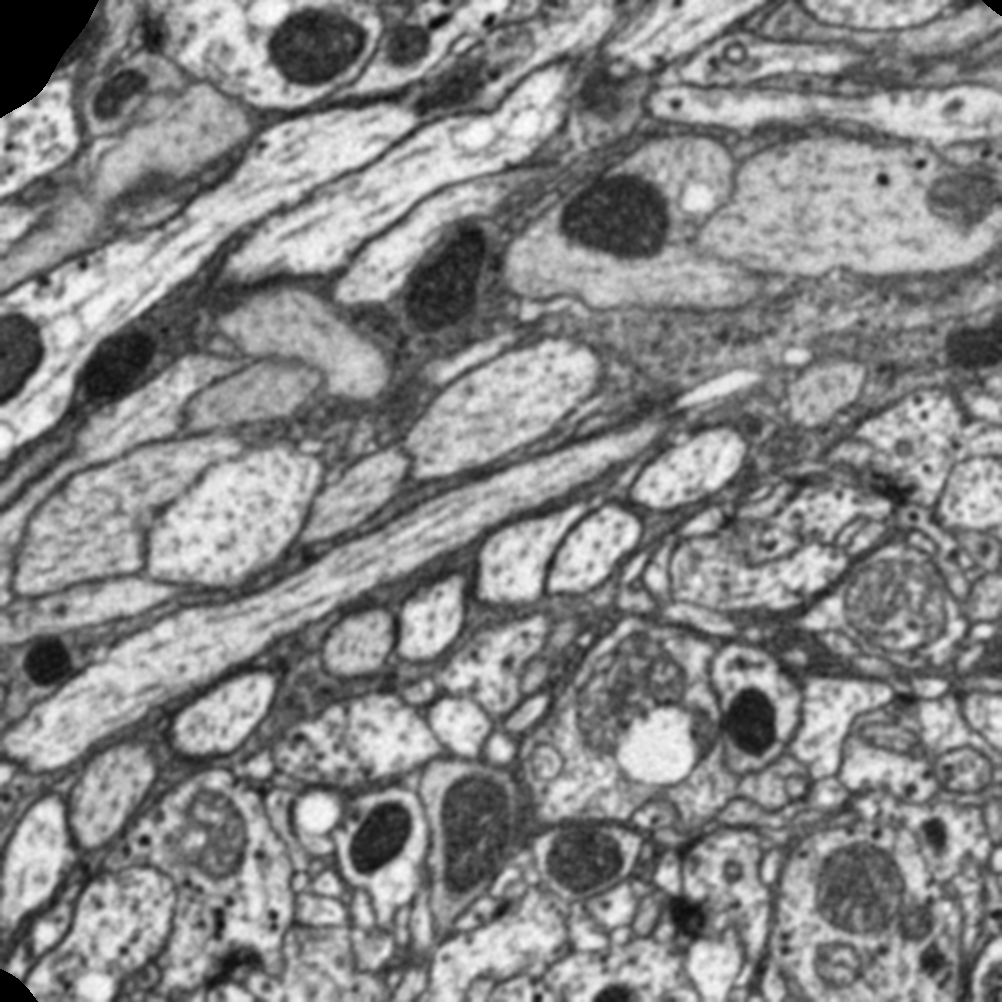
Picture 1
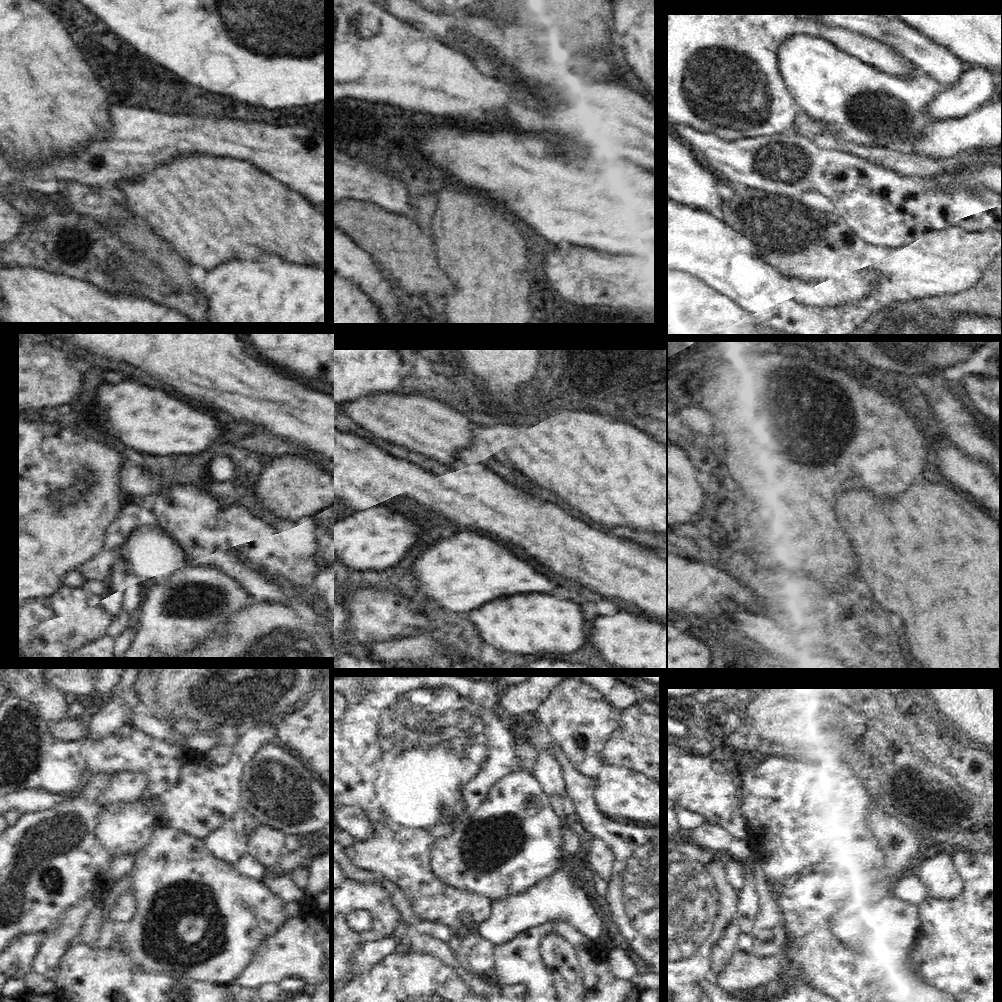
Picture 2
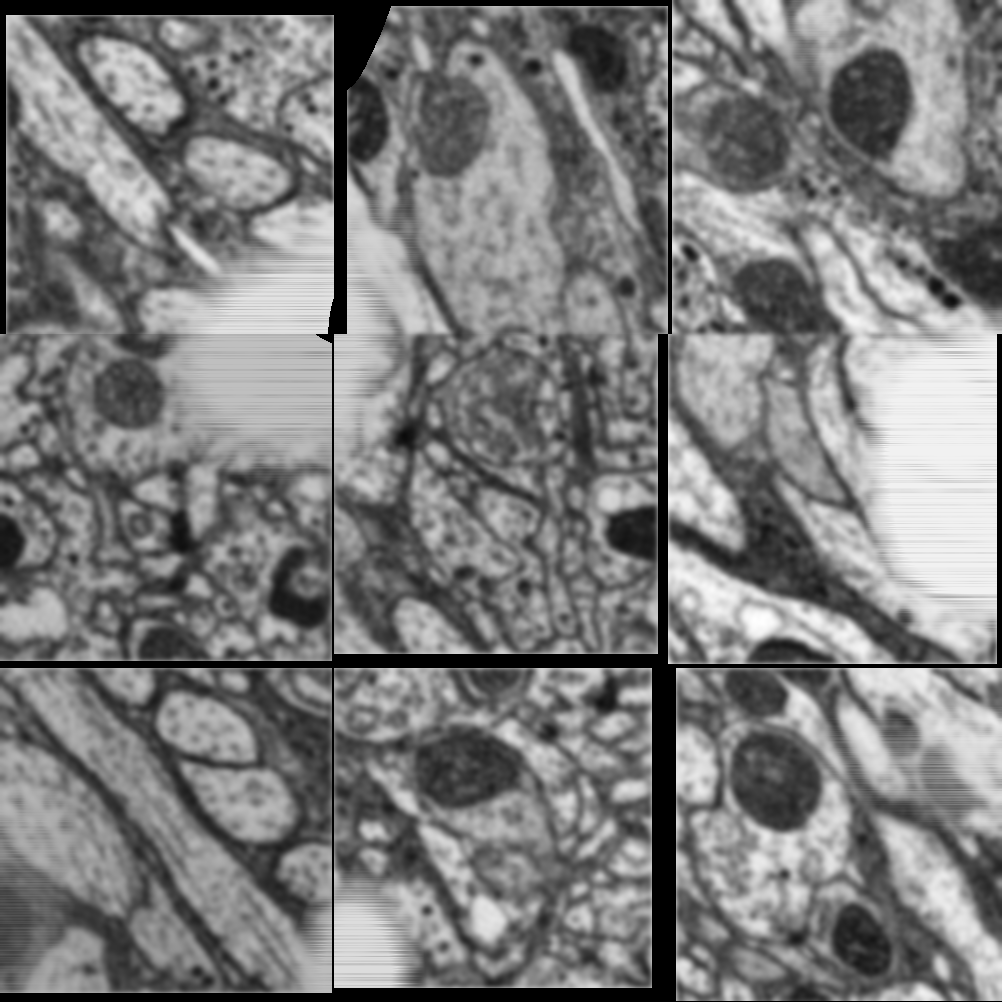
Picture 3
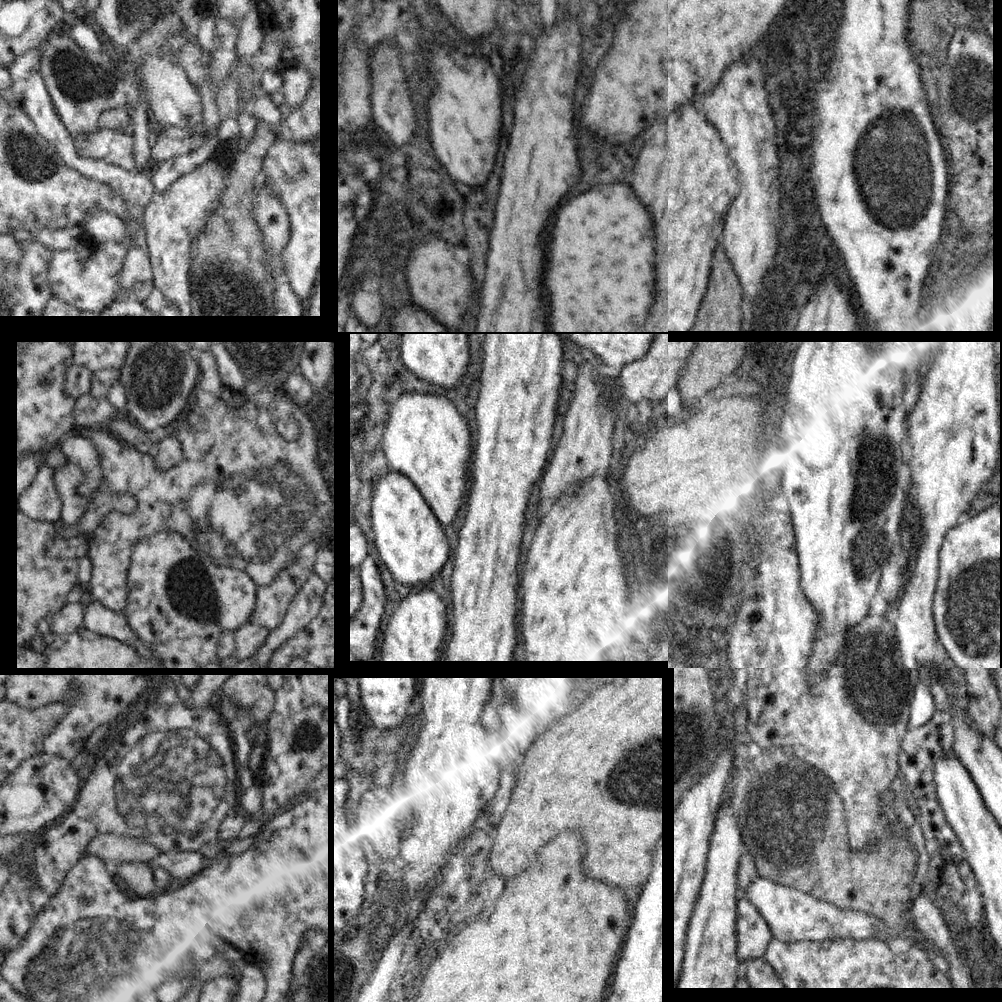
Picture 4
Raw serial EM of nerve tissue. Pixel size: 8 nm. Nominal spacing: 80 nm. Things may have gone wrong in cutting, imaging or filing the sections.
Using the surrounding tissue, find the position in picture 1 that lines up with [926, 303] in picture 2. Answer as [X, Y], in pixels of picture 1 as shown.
[597, 56]

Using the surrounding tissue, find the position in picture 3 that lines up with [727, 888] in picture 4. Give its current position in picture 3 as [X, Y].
[727, 46]

